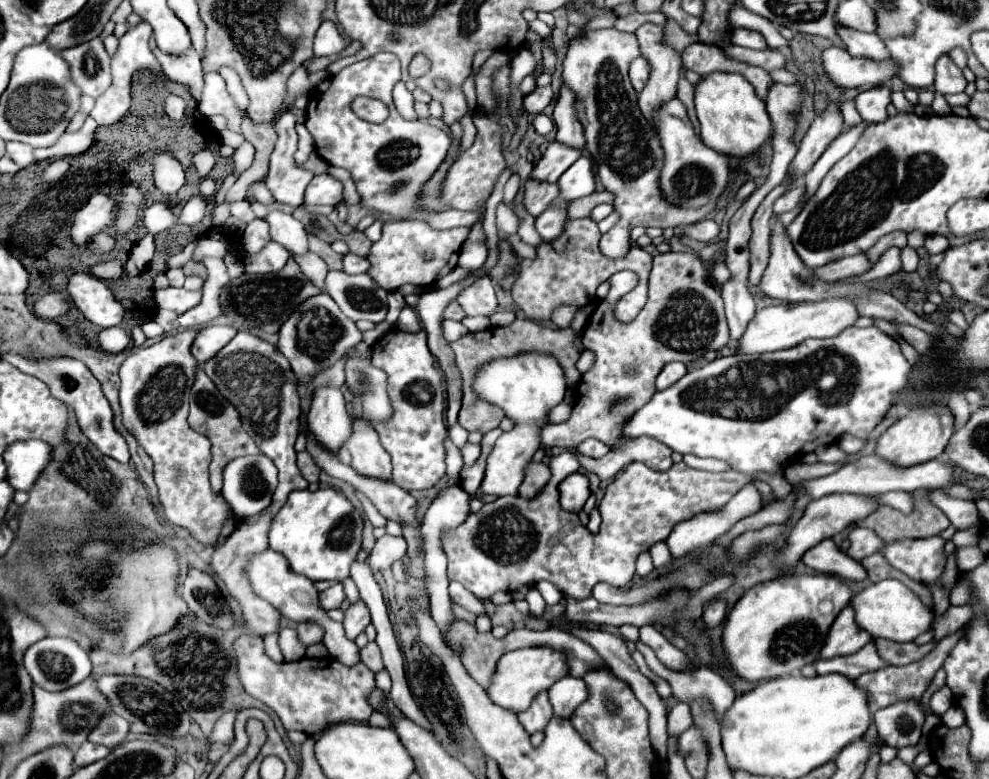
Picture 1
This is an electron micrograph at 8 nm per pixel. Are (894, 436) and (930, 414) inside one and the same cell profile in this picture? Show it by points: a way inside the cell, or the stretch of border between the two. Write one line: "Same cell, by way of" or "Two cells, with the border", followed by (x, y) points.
Same cell, by way of (915, 435)

